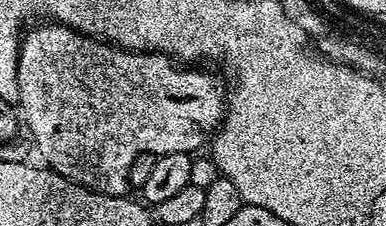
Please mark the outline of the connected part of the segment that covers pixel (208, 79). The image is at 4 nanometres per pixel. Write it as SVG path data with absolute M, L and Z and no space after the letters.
M39 23L31 28L28 28L22 34L19 42L19 58L17 59L17 91L19 92L19 99L17 109L21 114L22 124L27 124L27 129L31 132L32 139L35 140L36 151L43 156L42 164L46 168L52 169L53 172L60 173L67 181L73 181L76 185L83 185L87 189L105 195L128 196L129 190L132 188L129 179L129 167L133 163L133 159L137 159L137 155L142 153L158 155L164 152L165 147L186 146L188 150L199 151L195 149L201 148L203 144L204 148L212 134L218 130L225 112L225 85L222 85L213 74L206 73L203 70L206 68L184 67L168 57L166 53L145 53L133 49L120 49L119 46L106 41L97 41L94 37L86 37L83 33L70 29L67 25Z

